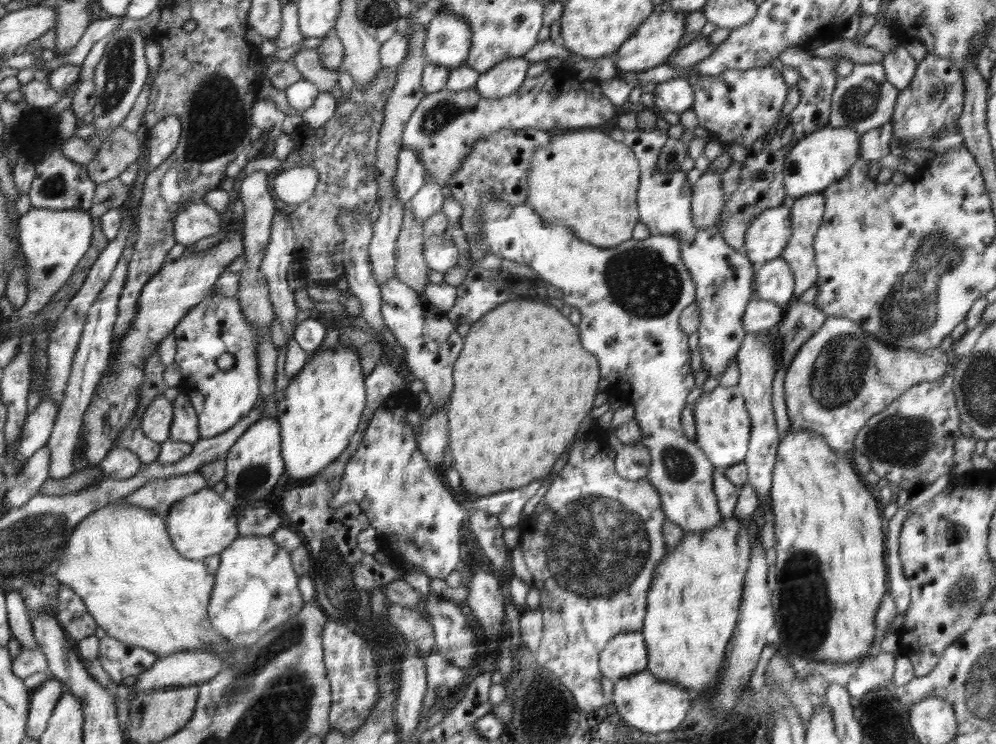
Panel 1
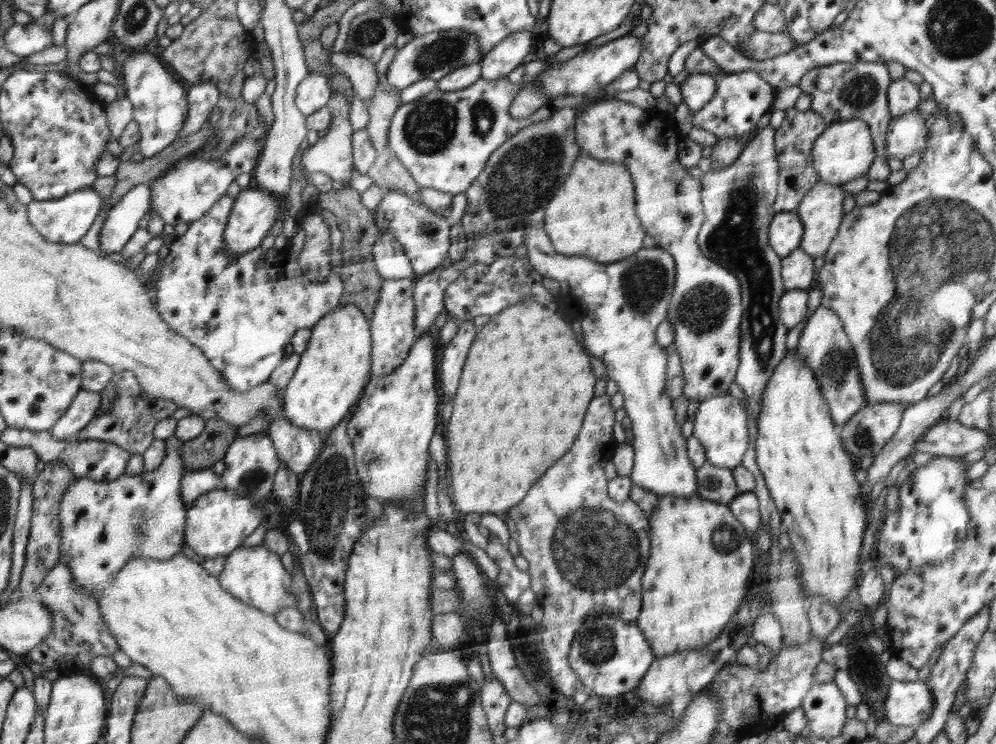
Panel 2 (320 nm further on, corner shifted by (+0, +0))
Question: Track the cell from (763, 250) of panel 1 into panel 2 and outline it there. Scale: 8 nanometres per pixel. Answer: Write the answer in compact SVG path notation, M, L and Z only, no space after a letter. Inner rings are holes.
M797 211L775 213L768 231L768 244L776 255L784 258L799 249L803 224Z

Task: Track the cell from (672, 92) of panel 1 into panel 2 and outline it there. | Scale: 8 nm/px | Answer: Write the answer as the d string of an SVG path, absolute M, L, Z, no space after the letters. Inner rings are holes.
M710 73L688 74L686 79L679 84L683 96L683 103L690 111L700 111L707 102L712 100L717 89L715 75Z

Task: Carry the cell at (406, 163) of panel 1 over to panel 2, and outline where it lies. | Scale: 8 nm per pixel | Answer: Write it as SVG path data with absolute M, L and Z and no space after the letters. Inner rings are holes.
M380 230L380 237L372 247L372 256L382 279L409 279L414 276L403 246L399 244L396 236L392 236L387 230Z

